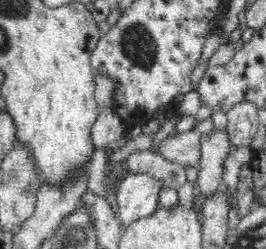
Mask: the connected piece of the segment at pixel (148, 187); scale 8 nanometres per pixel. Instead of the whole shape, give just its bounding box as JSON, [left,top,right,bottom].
[115,170,163,228]

